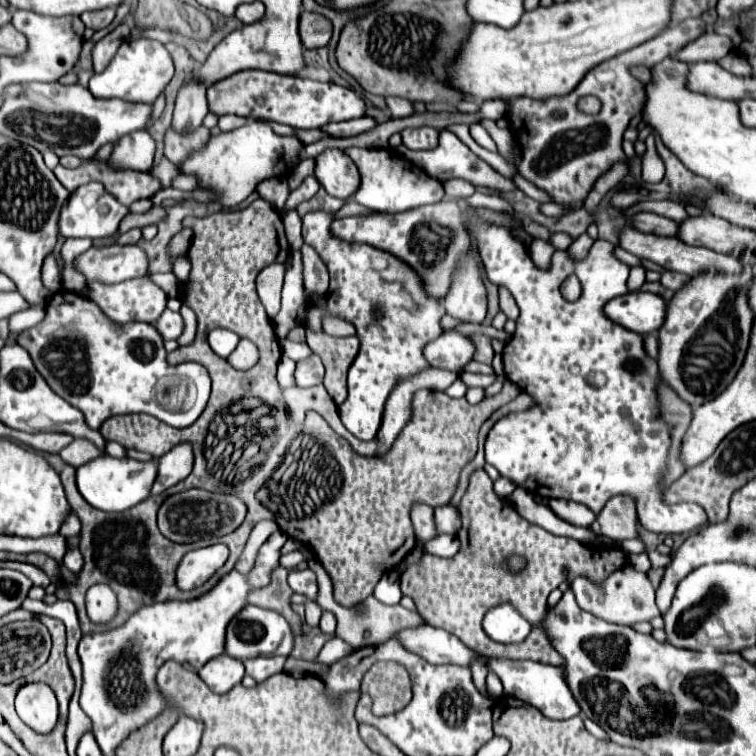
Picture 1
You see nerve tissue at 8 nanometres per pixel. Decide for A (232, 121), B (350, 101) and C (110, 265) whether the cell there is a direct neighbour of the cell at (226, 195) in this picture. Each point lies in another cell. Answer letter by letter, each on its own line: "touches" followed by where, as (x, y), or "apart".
A: touches (236, 128)
B: touches (259, 118)
C: apart

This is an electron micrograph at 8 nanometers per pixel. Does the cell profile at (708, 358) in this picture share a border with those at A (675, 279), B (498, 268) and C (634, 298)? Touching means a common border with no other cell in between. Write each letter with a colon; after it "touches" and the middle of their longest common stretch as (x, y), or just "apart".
A: touches (684, 286)
B: touches (659, 370)
C: touches (666, 316)

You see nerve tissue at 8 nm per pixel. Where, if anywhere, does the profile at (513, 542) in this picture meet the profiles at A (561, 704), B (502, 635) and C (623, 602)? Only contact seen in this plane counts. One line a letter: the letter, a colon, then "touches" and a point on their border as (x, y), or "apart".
A: touches (527, 659)
B: touches (519, 612)
C: touches (604, 582)

